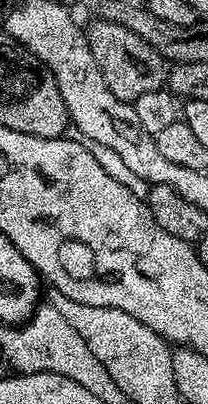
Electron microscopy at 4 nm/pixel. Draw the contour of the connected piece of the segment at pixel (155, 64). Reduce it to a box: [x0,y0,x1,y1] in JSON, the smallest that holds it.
[85,18,168,104]

